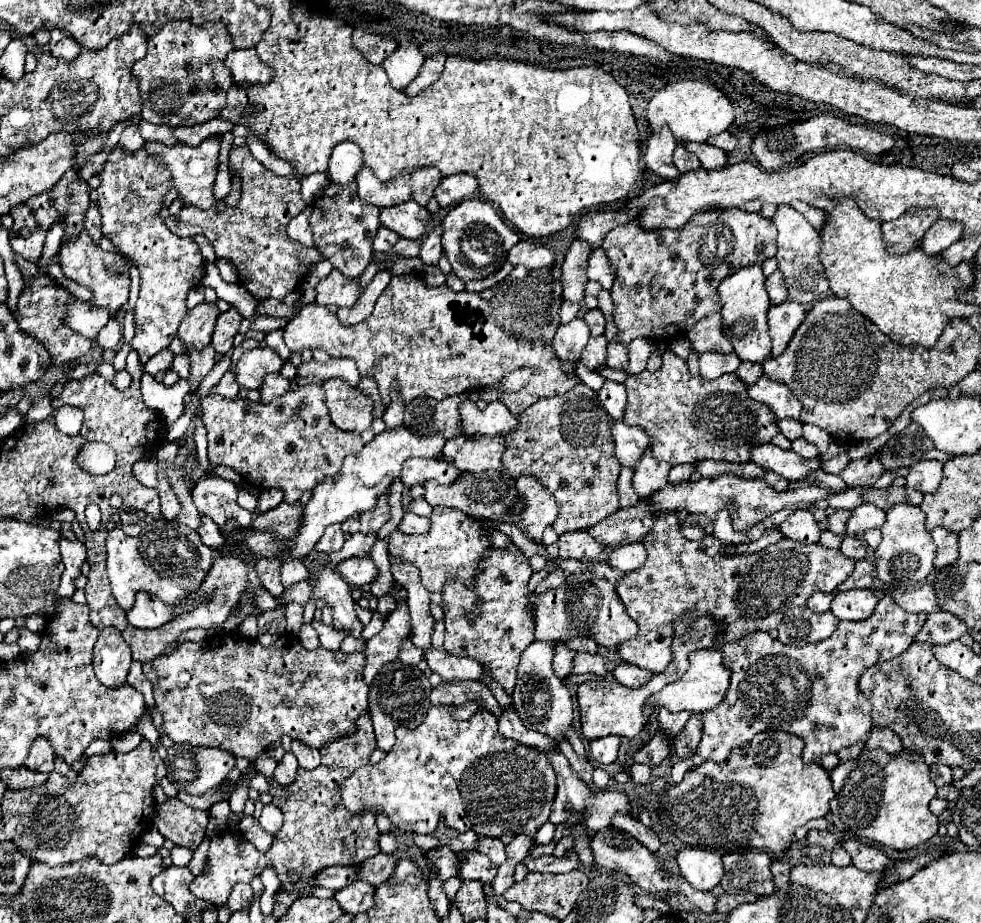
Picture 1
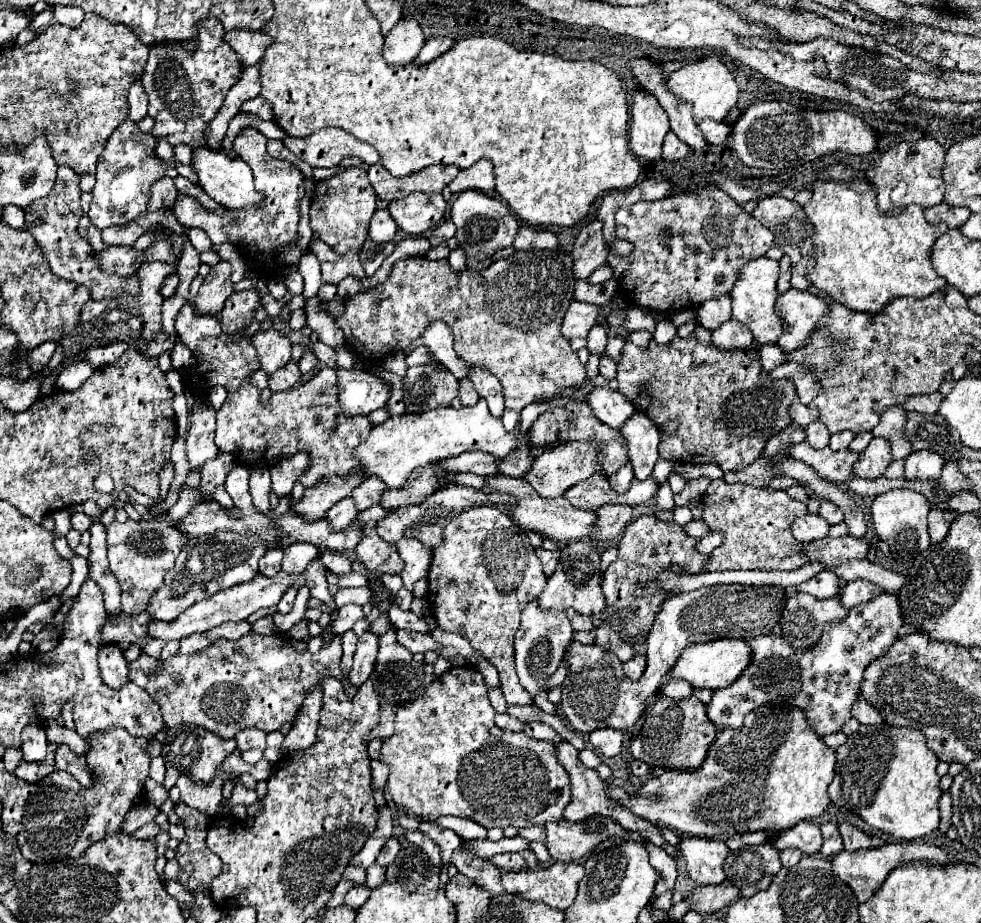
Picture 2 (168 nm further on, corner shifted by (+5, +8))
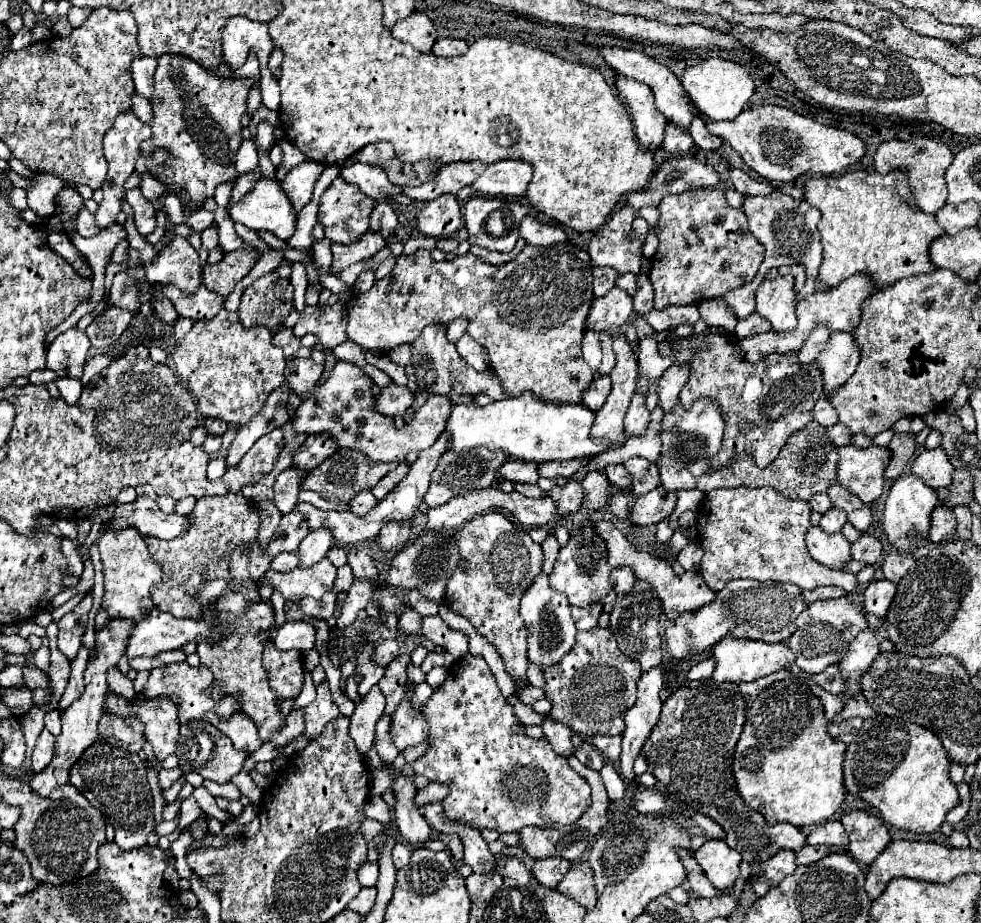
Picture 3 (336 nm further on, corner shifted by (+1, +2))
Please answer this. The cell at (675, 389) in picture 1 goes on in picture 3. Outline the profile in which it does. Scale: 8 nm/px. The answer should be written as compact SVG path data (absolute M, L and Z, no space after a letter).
M704 334L702 338L708 340L708 346L698 352L692 348L692 336L674 340L672 356L678 366L688 364L688 370L690 370L688 382L684 384L684 388L678 396L678 402L688 410L694 400L706 396L710 402L716 402L720 406L720 414L726 424L722 446L720 446L718 454L710 460L710 470L720 470L720 468L732 464L738 454L748 454L758 468L766 468L768 464L774 462L780 448L788 442L788 438L796 432L800 432L802 428L806 428L808 422L812 422L812 406L822 396L820 372L816 372L816 366L812 366L812 364L808 364L808 366L796 364L794 352L792 354L768 354L758 362L748 362L744 358L740 346L736 346L734 340L722 338L718 334Z

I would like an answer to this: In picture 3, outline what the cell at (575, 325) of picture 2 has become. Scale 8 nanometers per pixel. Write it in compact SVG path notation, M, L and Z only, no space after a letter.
M612 288L606 296L596 298L586 318L586 330L602 332L626 324L632 318L632 296L620 288Z

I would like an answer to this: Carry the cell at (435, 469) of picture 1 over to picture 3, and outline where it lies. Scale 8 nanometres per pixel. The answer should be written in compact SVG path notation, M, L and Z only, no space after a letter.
M504 462L496 470L496 476L502 476L510 482L524 482L524 484L536 484L538 482L536 466L528 466L526 462Z

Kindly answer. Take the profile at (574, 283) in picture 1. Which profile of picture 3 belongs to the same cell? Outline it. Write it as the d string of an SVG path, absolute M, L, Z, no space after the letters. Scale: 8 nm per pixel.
M620 208L602 228L598 228L588 244L592 266L610 266L616 272L640 274L644 242L636 240L632 234L634 218L636 210Z

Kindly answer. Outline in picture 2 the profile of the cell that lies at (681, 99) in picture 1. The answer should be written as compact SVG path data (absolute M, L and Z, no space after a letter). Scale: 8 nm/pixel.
M690 62L668 76L668 88L676 92L680 100L686 100L692 104L696 122L700 122L702 118L712 118L722 122L736 106L736 100L738 100L736 78L724 62Z

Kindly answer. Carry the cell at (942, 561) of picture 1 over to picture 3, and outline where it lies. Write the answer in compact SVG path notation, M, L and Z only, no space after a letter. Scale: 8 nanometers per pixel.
M938 506L932 514L932 528L930 528L930 540L932 542L942 542L946 540L946 536L956 528L956 518L954 518L954 512L952 508L946 508L946 506Z

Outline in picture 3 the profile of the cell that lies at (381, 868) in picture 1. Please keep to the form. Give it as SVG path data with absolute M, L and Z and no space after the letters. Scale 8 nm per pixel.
M396 842L394 850L392 850L392 862L394 862L394 866L396 866L396 868L406 866L406 864L410 862L410 854L412 854L412 850L410 850L410 848L406 848L404 844Z

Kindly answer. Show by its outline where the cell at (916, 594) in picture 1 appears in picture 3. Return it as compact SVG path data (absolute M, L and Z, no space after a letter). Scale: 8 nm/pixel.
M720 488L706 494L698 508L696 532L704 548L700 576L712 590L722 590L734 578L774 580L796 584L802 590L818 586L840 586L846 592L858 588L852 572L832 570L808 554L802 538L810 528L810 506L802 500L790 500L772 488Z

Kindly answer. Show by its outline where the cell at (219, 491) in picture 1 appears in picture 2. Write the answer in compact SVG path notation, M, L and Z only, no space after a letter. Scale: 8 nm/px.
M218 452L216 460L208 460L208 464L204 464L204 468L202 468L200 492L210 496L216 490L216 486L226 482L226 476L234 466L236 466L236 460L232 460L232 456L228 456L228 452Z

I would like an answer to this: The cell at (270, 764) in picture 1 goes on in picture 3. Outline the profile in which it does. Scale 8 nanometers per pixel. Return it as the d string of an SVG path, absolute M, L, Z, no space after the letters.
M210 714L210 718L206 718L206 722L214 724L220 732L230 736L236 750L246 750L248 754L252 754L254 750L258 750L264 744L262 738L258 736L256 724L242 714L232 716L232 720L228 720L228 722L220 722L220 718L216 714Z

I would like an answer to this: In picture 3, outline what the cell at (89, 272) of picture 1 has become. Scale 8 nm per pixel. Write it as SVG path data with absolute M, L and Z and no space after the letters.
M184 236L172 238L172 242L150 262L144 262L142 268L146 274L146 282L176 284L186 294L196 292L202 284L200 256Z

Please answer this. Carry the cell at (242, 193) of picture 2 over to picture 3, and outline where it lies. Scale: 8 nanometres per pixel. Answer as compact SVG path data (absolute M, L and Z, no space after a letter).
M258 178L250 192L246 192L238 202L228 204L228 214L234 222L240 222L252 230L268 230L280 240L288 240L296 230L296 212L292 210L284 192L280 192L278 180L274 178Z

